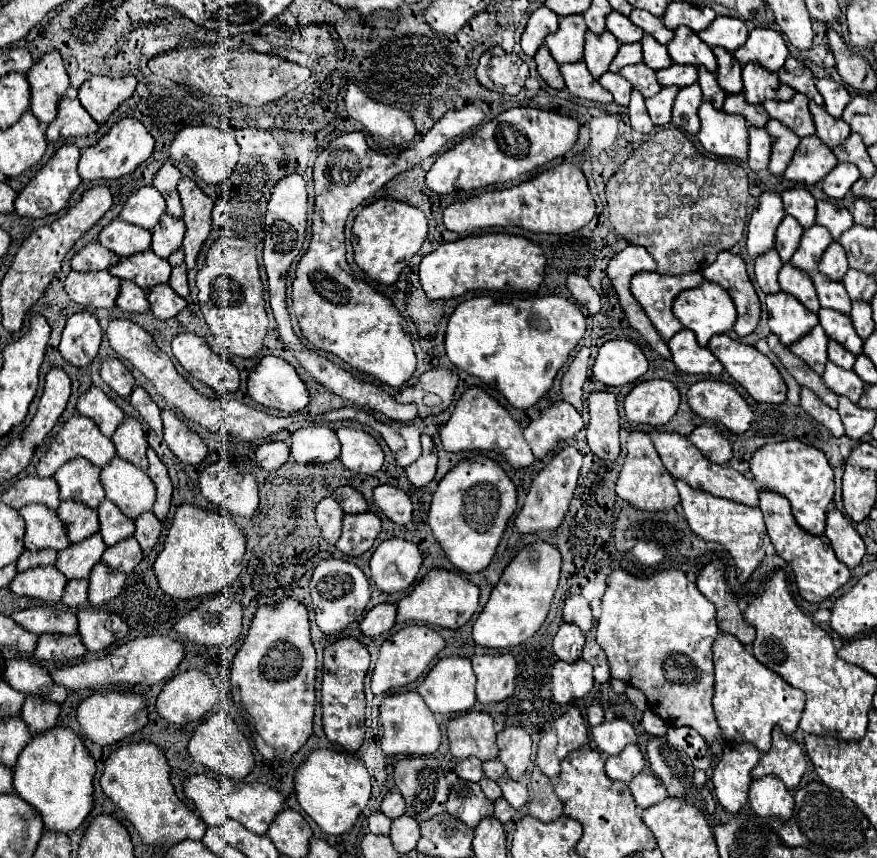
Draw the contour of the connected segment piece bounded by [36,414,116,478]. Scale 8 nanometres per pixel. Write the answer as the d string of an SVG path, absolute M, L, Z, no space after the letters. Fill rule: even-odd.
M78 414L78 416L72 416L72 418L62 426L62 430L52 438L48 452L42 456L42 460L40 460L38 466L36 466L36 476L40 476L40 478L50 478L50 476L54 476L54 472L56 472L60 466L64 466L66 462L70 462L70 460L74 460L74 458L86 458L86 460L90 460L94 466L104 468L114 456L116 456L116 452L114 452L112 440L106 438L90 418Z

